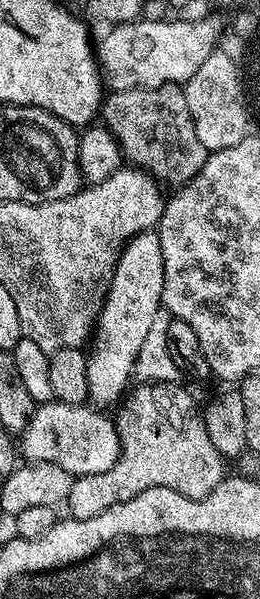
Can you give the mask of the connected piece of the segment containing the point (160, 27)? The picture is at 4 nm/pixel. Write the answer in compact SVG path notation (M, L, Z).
M215 17L196 21L163 21L138 19L123 25L112 25L97 41L97 60L102 80L111 91L144 89L162 85L183 85L201 68L201 63L216 52L225 30Z

